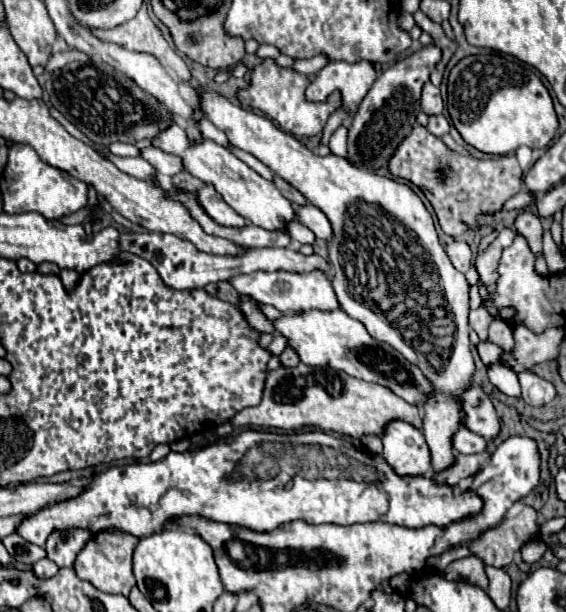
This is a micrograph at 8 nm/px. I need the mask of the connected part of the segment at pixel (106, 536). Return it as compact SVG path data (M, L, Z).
M102 530L102 532L96 532L86 542L86 546L78 552L76 562L74 562L74 570L76 570L78 578L88 580L100 592L128 596L130 588L136 584L134 574L132 574L132 552L134 552L136 544L138 544L138 538L128 534L128 532L124 532L124 530Z

